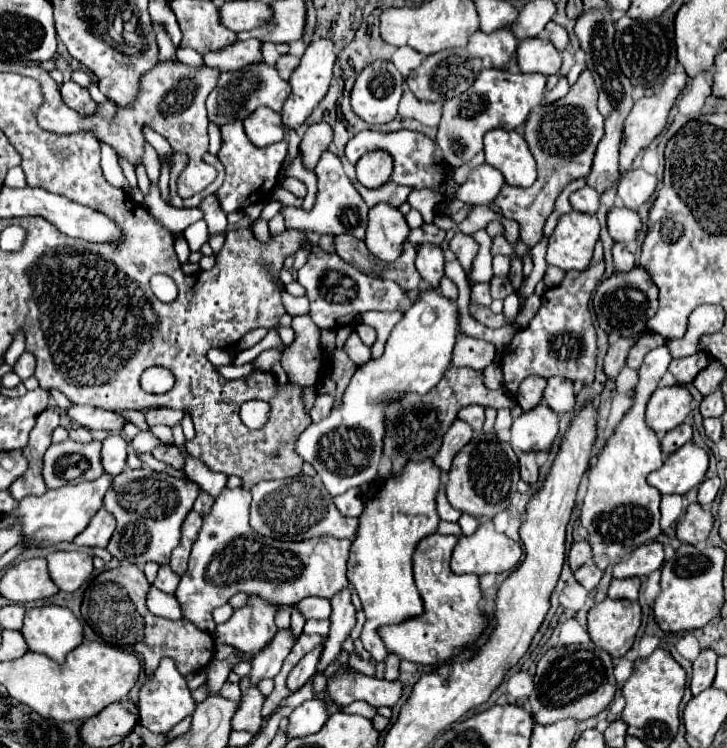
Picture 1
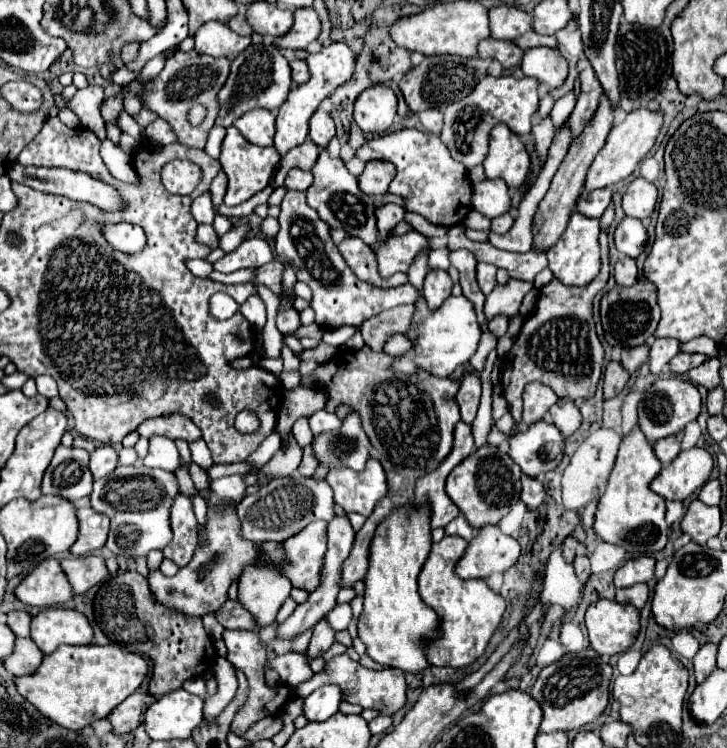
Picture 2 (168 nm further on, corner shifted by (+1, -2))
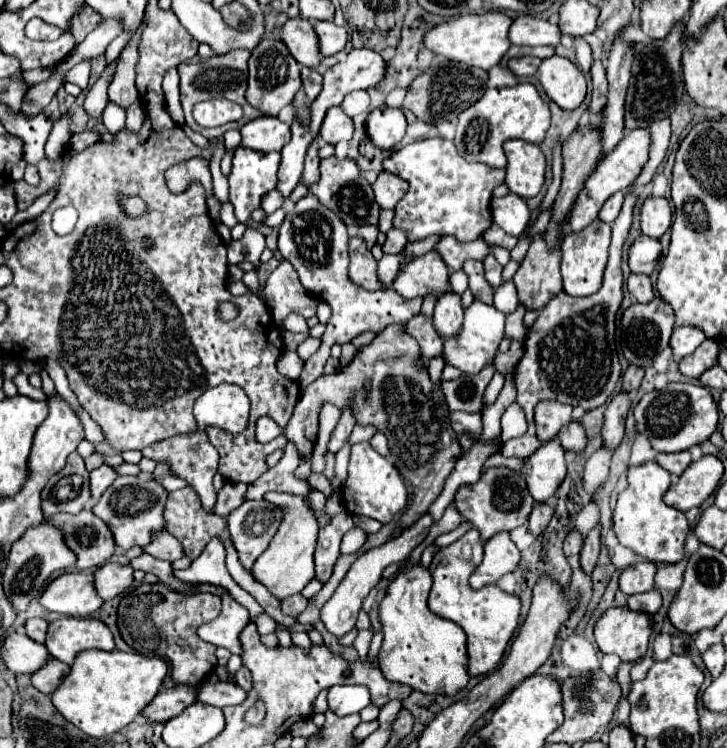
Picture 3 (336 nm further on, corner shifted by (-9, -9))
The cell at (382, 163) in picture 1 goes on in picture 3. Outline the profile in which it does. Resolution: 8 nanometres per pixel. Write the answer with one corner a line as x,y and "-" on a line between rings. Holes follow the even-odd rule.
389,171
379,173
377,181
373,183
375,201
381,205
381,209
395,209
395,205
403,199
407,189
409,189
407,181
403,181
401,177
397,177

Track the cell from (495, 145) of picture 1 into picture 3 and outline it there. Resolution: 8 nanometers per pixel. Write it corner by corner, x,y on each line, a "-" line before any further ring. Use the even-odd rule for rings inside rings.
507,141
503,145
507,155
507,177
505,183
511,193
519,197
535,197
543,183
545,183
545,171
547,161
539,145
527,143
527,141

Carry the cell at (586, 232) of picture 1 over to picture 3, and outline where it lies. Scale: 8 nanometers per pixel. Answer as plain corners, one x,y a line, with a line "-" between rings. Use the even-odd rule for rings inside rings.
595,219
587,229
579,233
567,233
561,245
561,277
563,277
563,291
573,297
587,297
599,291
603,281
603,269
607,265
607,249
611,241
611,227
599,219

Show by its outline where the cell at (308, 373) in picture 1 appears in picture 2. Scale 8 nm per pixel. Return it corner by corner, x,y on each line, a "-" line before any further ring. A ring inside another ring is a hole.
295,308
277,314
279,332
297,332
299,326
301,326
301,320
299,320
299,312

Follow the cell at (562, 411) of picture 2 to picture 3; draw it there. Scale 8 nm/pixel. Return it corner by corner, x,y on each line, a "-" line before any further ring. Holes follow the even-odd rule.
575,421
571,425
565,425
559,431
557,439
561,441
565,451
573,451
573,453
581,453
585,449
585,445
587,445
587,437
583,433
583,427
579,423
575,423

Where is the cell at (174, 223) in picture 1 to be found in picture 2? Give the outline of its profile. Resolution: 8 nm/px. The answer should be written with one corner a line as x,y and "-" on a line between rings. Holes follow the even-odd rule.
205,192
203,196
193,200
193,220
199,224
213,224
213,204
211,204
211,194

